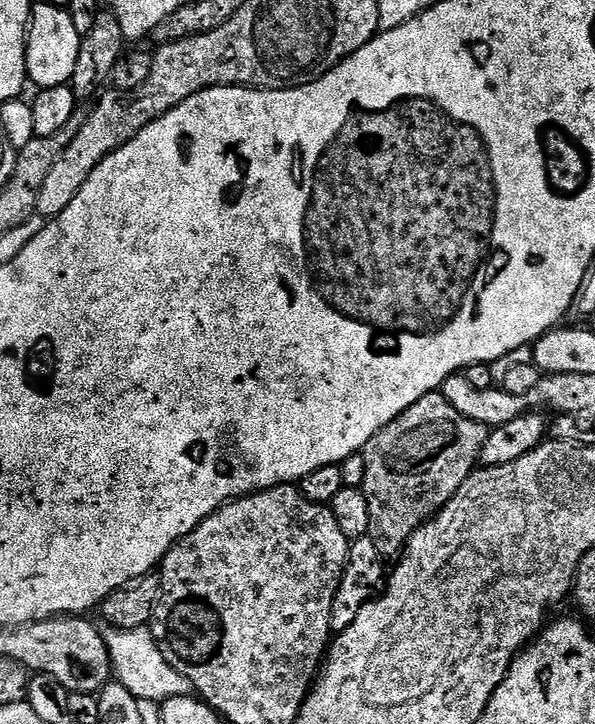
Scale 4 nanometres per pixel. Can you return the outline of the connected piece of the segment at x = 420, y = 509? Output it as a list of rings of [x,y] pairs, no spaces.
[[[443,391],[427,392],[414,406],[410,406],[398,418],[394,418],[378,434],[370,438],[368,445],[362,449],[366,462],[366,478],[362,491],[366,494],[366,506],[370,506],[370,530],[378,554],[386,558],[396,558],[403,553],[410,537],[427,524],[440,509],[454,498],[454,494],[466,478],[477,471],[480,451],[486,442],[490,429],[485,424],[474,422],[460,414],[446,402]]]

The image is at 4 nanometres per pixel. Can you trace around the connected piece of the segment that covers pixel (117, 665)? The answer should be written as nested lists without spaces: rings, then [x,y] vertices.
[[[109,627],[103,631],[103,636],[117,681],[138,700],[148,699],[160,704],[170,697],[184,696],[191,691],[188,680],[165,661],[149,627],[128,630]]]

